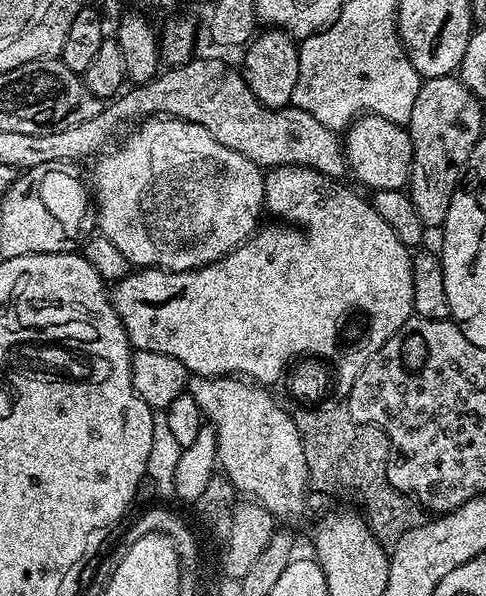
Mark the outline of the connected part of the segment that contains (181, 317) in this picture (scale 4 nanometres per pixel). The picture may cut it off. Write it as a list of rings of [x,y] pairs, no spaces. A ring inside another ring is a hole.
[[[296,164],[272,168],[266,173],[263,185],[265,186],[265,198],[263,199],[266,211],[276,212],[295,224],[303,224],[303,232],[299,228],[266,228],[260,227],[254,236],[251,236],[234,248],[228,256],[222,256],[207,264],[204,268],[194,268],[188,272],[167,272],[164,268],[139,268],[128,274],[124,280],[118,281],[110,289],[111,305],[117,310],[121,322],[127,331],[127,337],[131,339],[132,349],[140,352],[156,352],[157,354],[169,354],[169,358],[177,358],[181,366],[185,366],[188,373],[197,376],[238,376],[246,378],[260,386],[271,386],[271,383],[284,375],[283,360],[287,356],[295,356],[295,352],[311,352],[311,326],[333,326],[335,322],[343,322],[347,312],[351,308],[363,308],[369,314],[370,329],[366,337],[368,349],[380,348],[405,322],[411,319],[415,303],[413,302],[413,259],[412,249],[393,234],[393,226],[377,214],[374,203],[370,199],[362,200],[351,188],[346,188],[338,179],[321,174],[312,168],[301,168]]]

